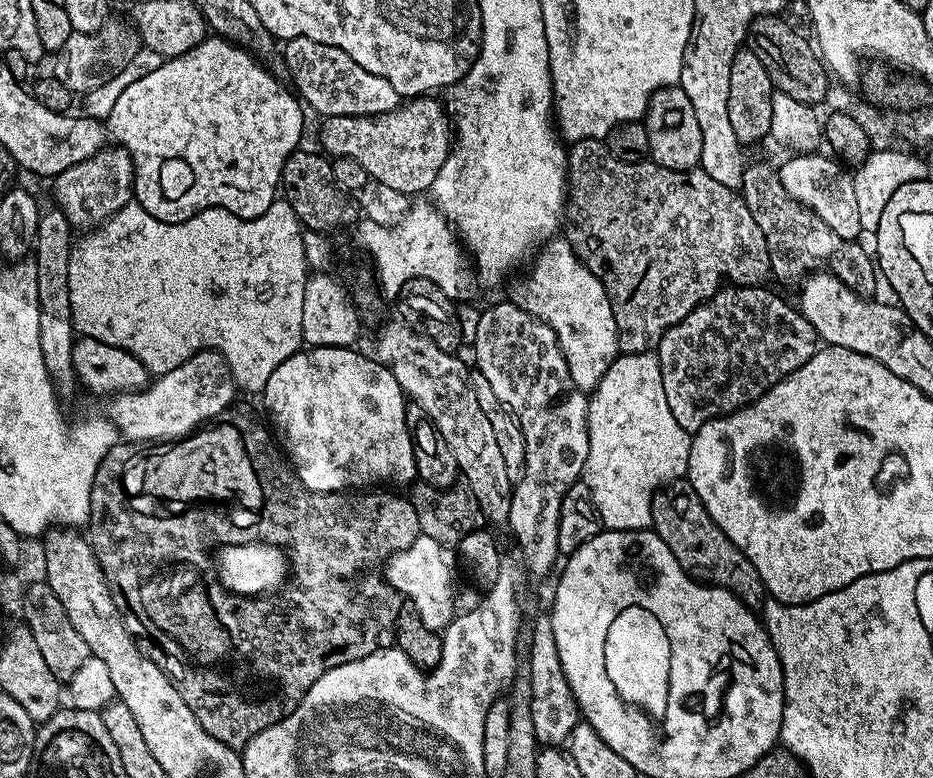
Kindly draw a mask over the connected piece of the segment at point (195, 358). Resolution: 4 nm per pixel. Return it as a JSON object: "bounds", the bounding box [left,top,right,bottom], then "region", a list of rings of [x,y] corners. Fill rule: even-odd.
{"bounds":[106,350,238,442],"region":[[[205,350],[195,352],[182,366],[166,374],[155,377],[143,392],[122,392],[107,401],[106,415],[112,421],[117,433],[128,442],[175,442],[201,427],[205,422],[219,417],[220,413],[233,407],[232,399],[238,395],[238,389],[232,380],[228,363],[220,352]]]}

